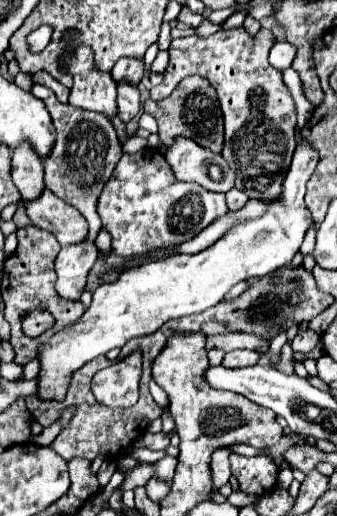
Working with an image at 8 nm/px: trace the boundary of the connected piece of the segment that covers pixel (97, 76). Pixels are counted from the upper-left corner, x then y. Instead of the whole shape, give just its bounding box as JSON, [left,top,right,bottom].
[64,48,116,116]

